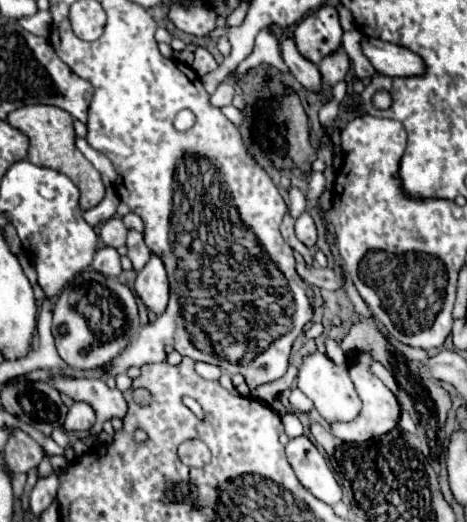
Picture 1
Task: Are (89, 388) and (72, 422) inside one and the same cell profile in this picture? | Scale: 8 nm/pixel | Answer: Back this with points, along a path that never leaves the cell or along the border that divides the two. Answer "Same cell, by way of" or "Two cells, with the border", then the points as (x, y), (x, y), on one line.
Two cells, with the border (75, 401), (86, 402), (95, 411), (96, 422), (91, 428), (91, 430), (88, 431), (88, 433)

